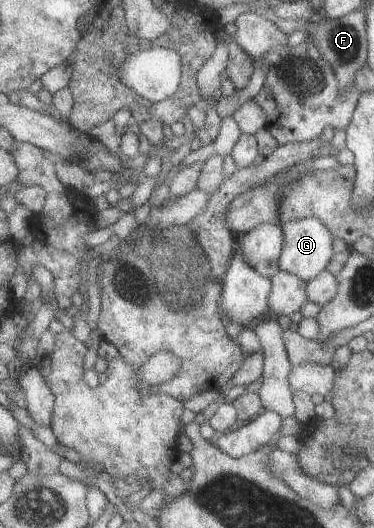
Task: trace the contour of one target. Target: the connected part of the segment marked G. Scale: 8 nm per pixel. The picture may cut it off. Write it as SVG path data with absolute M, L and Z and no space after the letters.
M315 217L297 219L282 224L284 232L283 255L280 258L280 271L287 271L310 283L316 276L326 271L335 253L335 234Z

